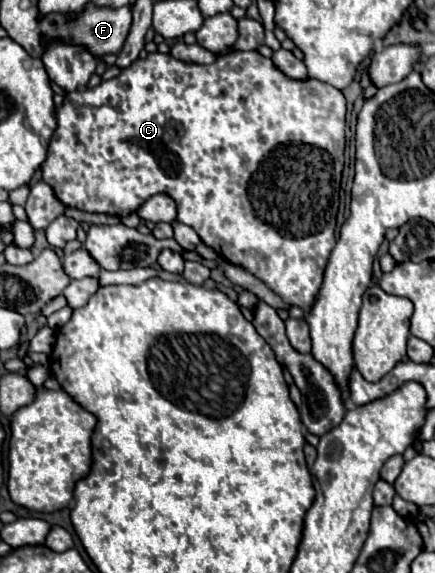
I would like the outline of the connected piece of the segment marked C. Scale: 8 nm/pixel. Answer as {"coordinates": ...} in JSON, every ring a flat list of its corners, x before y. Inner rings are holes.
{"coordinates":[[152,52,146,58,138,58,134,66,122,70,116,78,102,82,96,88,76,90,66,94,66,100,60,108,56,108,58,128,48,148,48,158,42,164,42,180,48,182,60,202,64,206,72,206,84,212,104,212,110,216,124,218,130,212,136,212,142,202,146,202,154,194,168,194,178,208,176,220,192,226,202,242,210,246,216,254,228,260,234,266,244,268,258,280,262,280,272,292,276,292,284,302,294,304,302,310,310,310,316,302,318,290,324,280,324,268,330,256,330,250,336,244,336,214,340,202,340,180,344,168,344,146,346,146,346,100,340,90,334,86,326,86,324,82,298,82,286,78,270,58,254,52,234,52,220,56,214,64,188,64,176,60,170,54]]}

